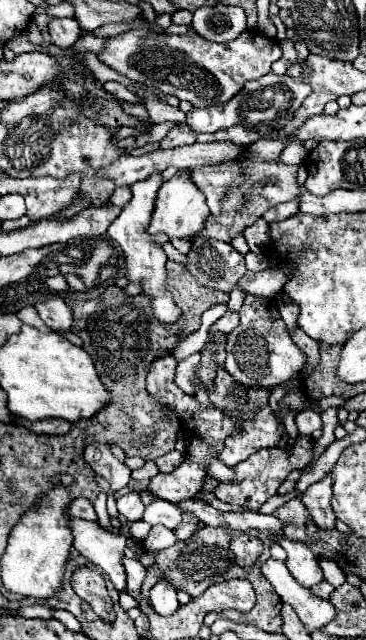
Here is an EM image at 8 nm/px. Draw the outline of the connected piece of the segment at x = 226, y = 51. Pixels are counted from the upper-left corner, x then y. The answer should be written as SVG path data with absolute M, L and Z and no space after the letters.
M136 29L106 37L98 59L132 81L160 89L164 95L176 95L194 107L210 107L230 101L246 81L266 75L270 65L280 57L280 43L256 29L252 29L252 33L244 31L228 43L212 43L194 31L186 35L166 35Z

